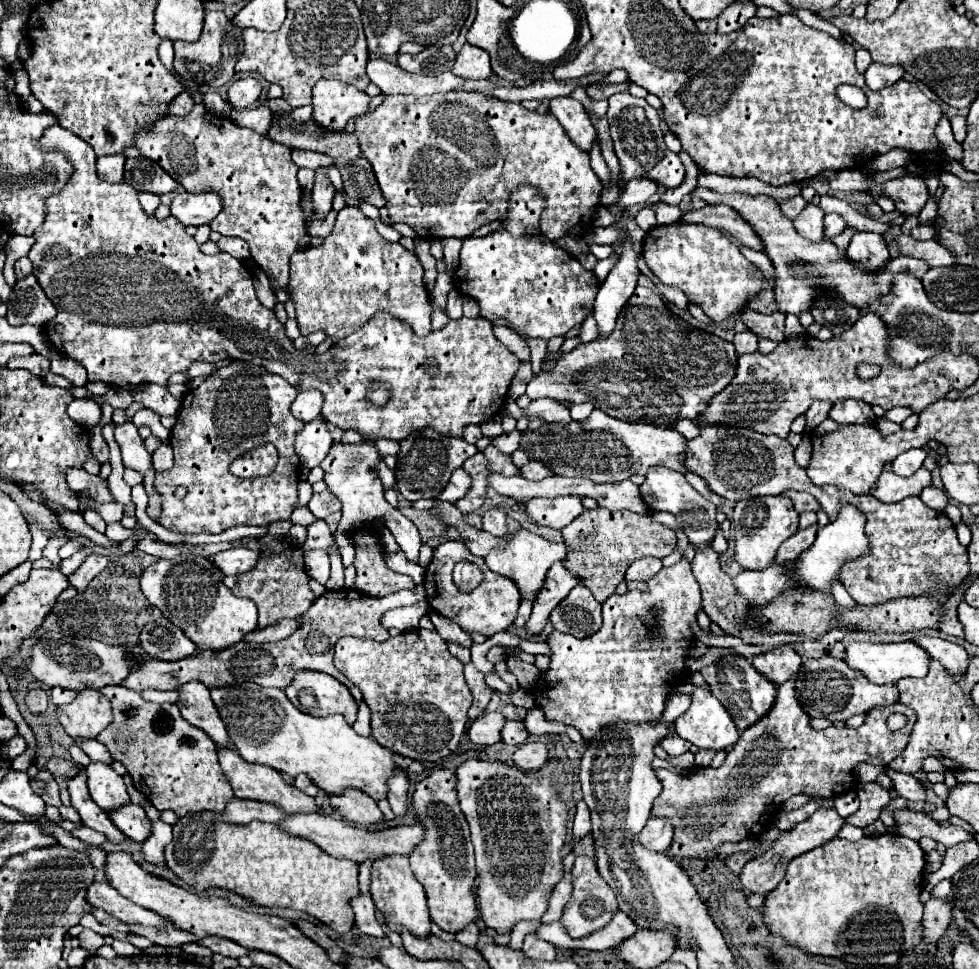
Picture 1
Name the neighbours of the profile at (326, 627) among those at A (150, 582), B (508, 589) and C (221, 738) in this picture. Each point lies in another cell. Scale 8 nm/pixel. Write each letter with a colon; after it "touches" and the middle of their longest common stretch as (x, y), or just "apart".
A: touches (221, 649)
B: touches (424, 592)
C: touches (195, 680)

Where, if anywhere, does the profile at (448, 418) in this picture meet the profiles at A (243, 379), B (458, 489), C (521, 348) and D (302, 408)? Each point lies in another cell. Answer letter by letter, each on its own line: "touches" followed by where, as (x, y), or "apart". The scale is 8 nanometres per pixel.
A: touches (268, 371)
B: apart
C: touches (505, 344)
D: touches (321, 395)

